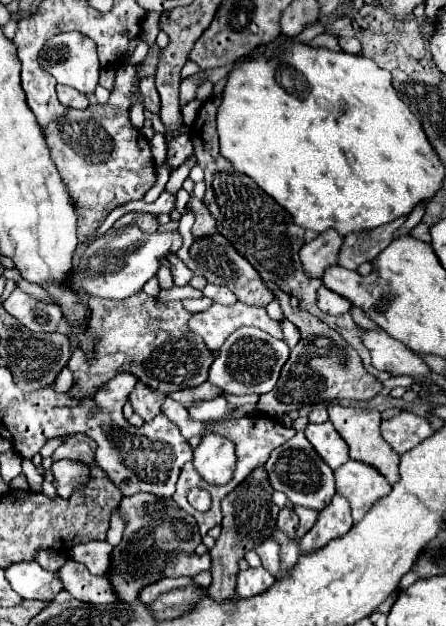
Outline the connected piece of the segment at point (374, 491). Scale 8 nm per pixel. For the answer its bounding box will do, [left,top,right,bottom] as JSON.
[335,459,391,525]

